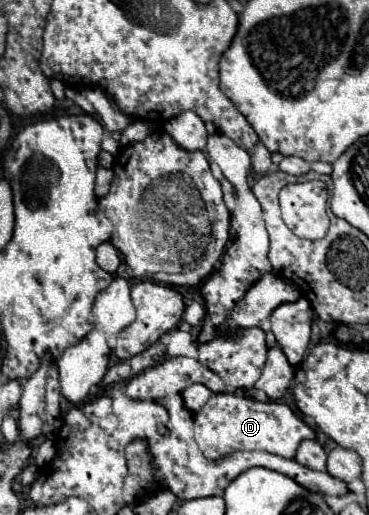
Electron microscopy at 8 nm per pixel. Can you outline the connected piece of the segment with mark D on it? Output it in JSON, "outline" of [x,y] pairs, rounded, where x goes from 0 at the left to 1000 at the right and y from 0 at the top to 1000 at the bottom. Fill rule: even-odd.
{"outline":[[[626,759],[577,763],[577,771],[561,779],[561,786],[528,806],[528,856],[561,891],[588,891],[588,887],[642,876],[642,872],[713,872],[713,876],[729,876],[729,880],[745,880],[762,887],[794,887],[821,852],[854,850],[856,843],[848,833],[837,825],[827,825],[772,783],[691,779],[653,763],[626,763]]]}

